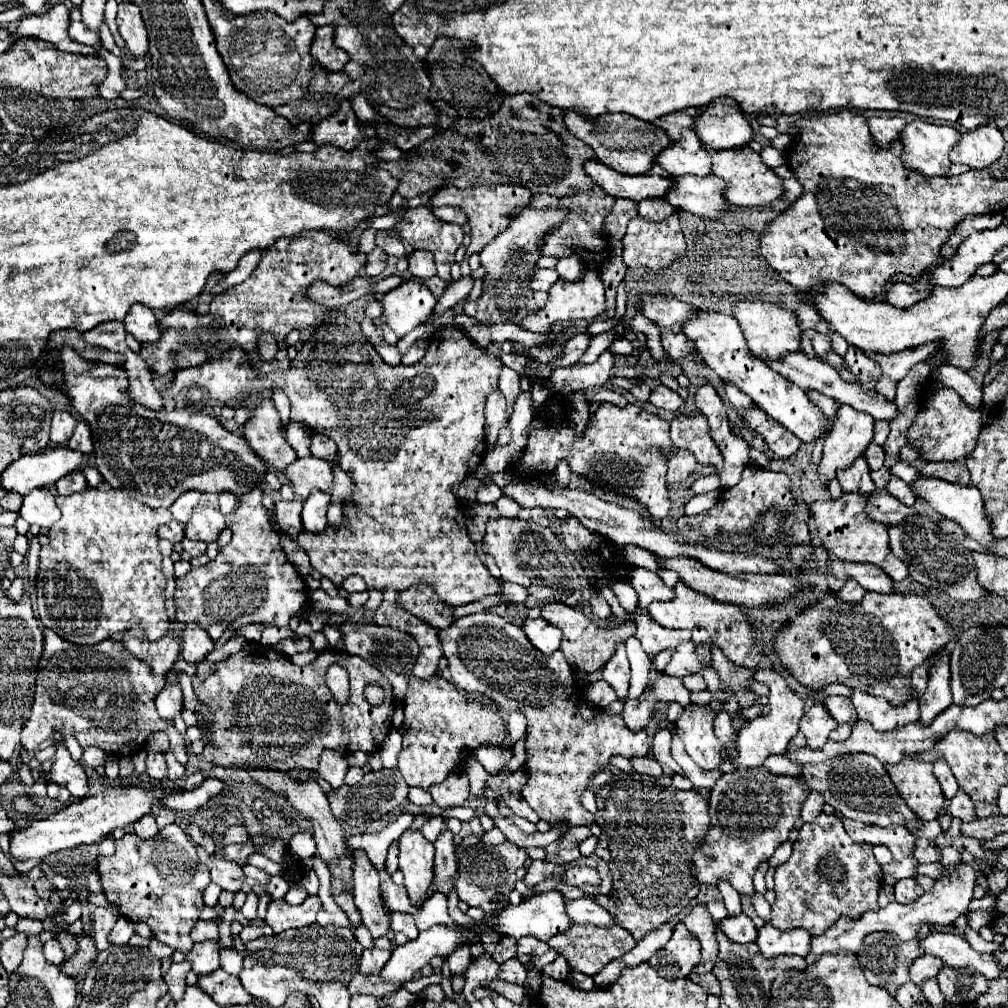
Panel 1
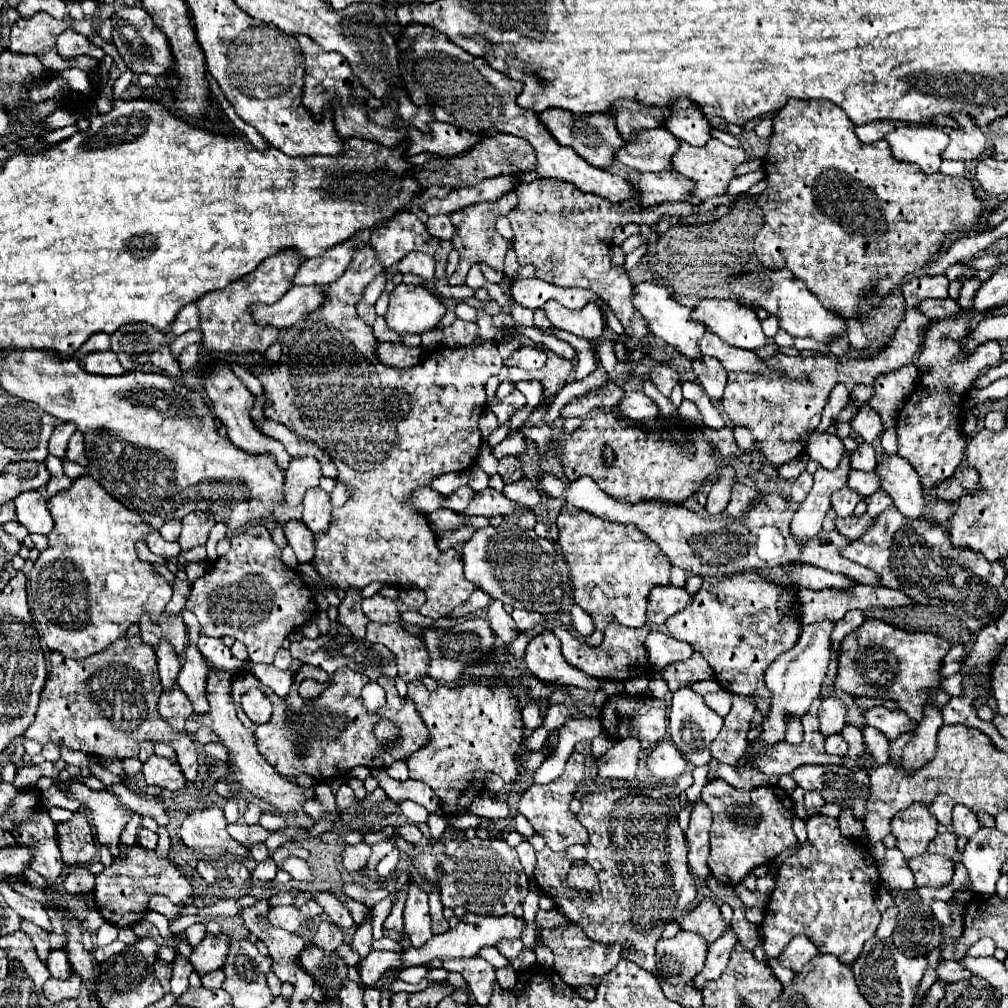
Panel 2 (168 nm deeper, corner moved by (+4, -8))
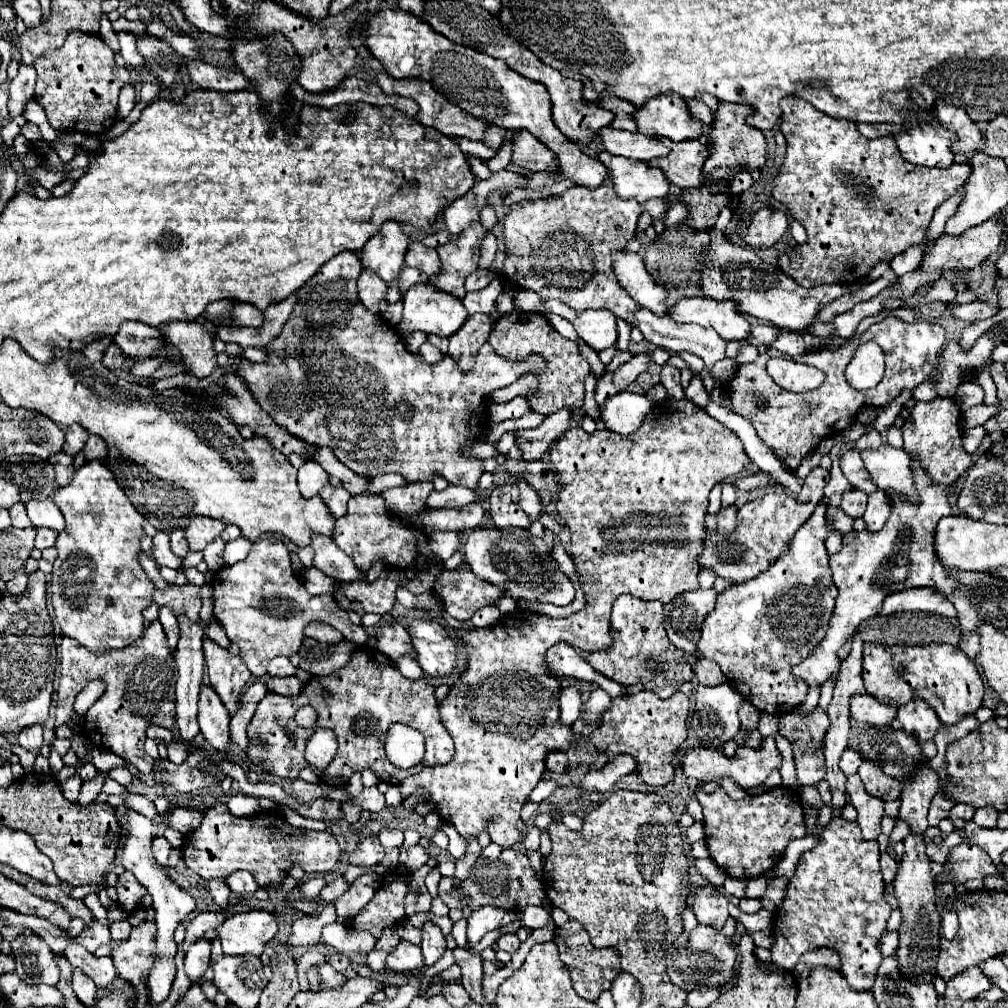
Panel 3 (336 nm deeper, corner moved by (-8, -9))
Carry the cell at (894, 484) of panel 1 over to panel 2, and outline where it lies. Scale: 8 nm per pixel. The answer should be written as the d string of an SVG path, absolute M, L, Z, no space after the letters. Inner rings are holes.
M881 490L873 492L871 496L867 496L867 498L865 498L865 502L867 502L867 514L869 514L871 518L879 516L885 508L893 506L891 496L889 496L889 494L885 494L885 492L881 492Z

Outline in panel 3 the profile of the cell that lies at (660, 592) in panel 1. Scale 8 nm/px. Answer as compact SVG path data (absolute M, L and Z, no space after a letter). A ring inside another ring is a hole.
M697 589L681 593L671 603L663 605L663 625L675 647L691 655L699 655L699 651L695 651L695 639L699 637L697 629L699 623L703 623L703 619L707 617L707 613L713 611L715 599L717 593L713 589Z

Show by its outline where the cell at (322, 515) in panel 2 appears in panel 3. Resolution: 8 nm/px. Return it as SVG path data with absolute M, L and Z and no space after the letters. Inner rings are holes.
M327 485L323 491L321 491L321 499L323 503L329 507L331 515L335 515L335 519L343 517L345 511L347 511L347 501L349 501L349 491L345 491L343 487L333 487L333 485Z

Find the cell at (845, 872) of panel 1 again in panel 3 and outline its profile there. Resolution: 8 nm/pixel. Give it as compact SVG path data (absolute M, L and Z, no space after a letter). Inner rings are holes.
M833 817L819 839L819 845L801 855L795 875L787 885L787 897L775 915L773 963L793 969L799 955L815 947L831 947L841 957L841 973L857 989L871 989L881 965L879 939L887 929L891 905L887 905L879 869L879 845L867 841L855 821Z

